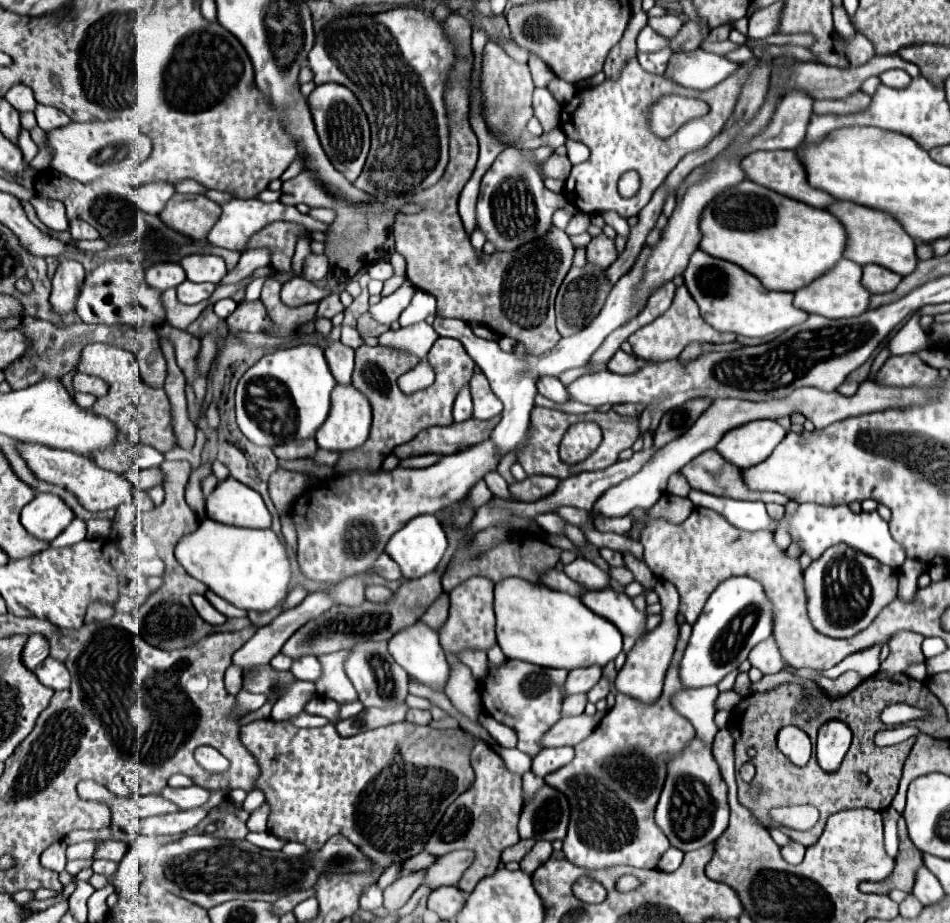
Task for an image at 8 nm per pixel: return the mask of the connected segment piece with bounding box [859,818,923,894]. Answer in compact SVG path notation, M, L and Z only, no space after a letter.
M899 818L899 854L895 858L895 868L893 868L891 876L885 878L883 882L861 882L859 890L873 892L873 894L889 894L893 888L911 892L913 882L915 882L915 870L919 866L923 866L921 852L909 840L905 820Z

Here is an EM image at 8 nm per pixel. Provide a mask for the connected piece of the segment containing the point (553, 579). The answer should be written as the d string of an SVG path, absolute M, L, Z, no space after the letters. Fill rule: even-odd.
M551 568L549 572L545 572L545 576L541 576L541 584L553 590L559 590L559 592L567 592L571 596L579 596L583 592L583 588L577 582L573 582L565 572L557 568Z

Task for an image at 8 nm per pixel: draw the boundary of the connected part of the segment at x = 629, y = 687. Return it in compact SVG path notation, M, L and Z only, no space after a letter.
M659 580L655 584L655 592L661 598L661 624L653 630L649 630L641 640L635 642L635 646L631 648L631 652L627 654L627 662L625 666L619 670L617 680L615 680L615 688L621 694L627 694L635 700L641 702L655 702L661 696L661 688L663 688L663 678L665 672L669 668L671 656L675 652L675 644L677 644L677 636L679 636L679 624L677 624L677 612L679 612L679 594L677 588L671 582Z

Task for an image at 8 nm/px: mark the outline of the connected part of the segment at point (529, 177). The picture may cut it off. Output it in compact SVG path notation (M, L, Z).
M505 148L481 180L481 190L477 200L477 226L485 232L487 240L495 244L497 252L511 252L525 242L545 236L551 228L551 216L561 204L565 204L565 196L555 194L543 186L543 176L539 174L537 164L529 160L529 154L519 148Z

